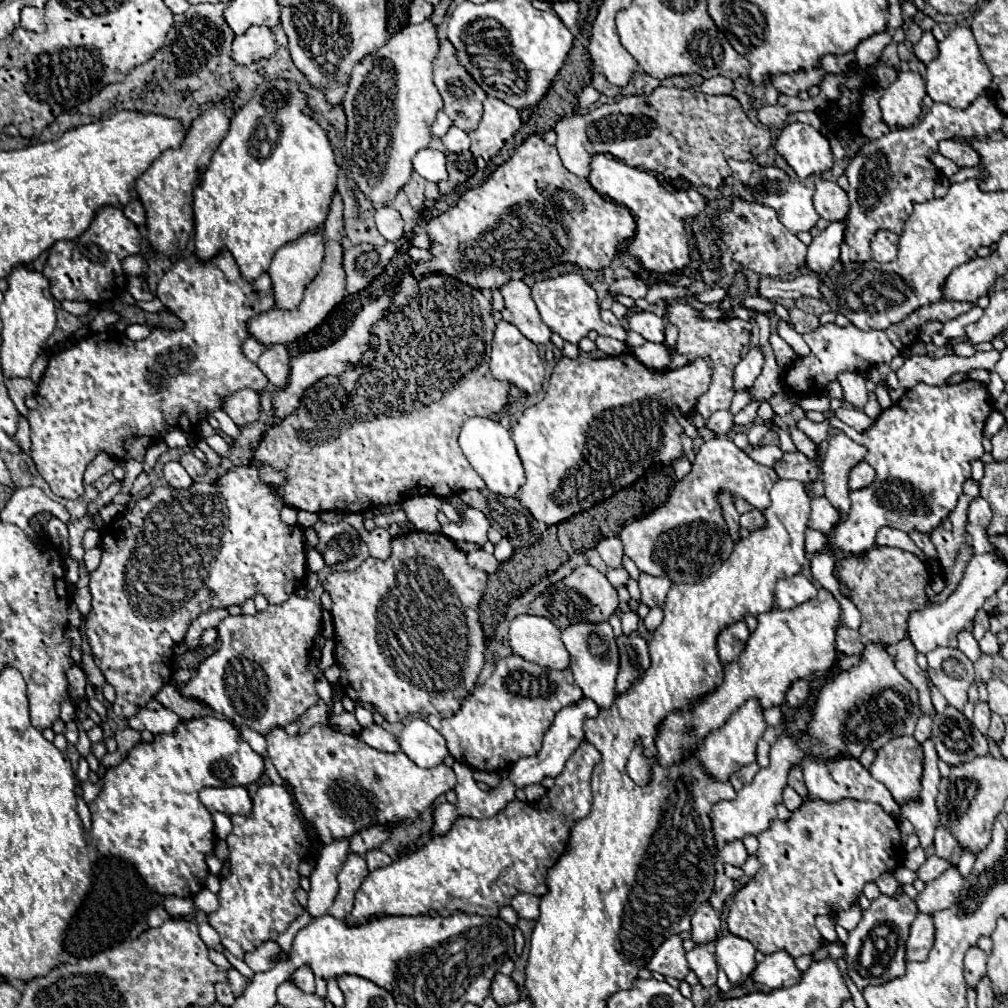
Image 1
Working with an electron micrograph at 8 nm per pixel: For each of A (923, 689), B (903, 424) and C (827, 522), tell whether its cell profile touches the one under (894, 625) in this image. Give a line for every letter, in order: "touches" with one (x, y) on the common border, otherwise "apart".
A: touches (897, 641)
B: touches (858, 613)
C: apart

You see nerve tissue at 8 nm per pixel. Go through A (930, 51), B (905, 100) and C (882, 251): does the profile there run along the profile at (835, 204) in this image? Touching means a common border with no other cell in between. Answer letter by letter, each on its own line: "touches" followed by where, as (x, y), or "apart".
A: apart
B: apart
C: apart

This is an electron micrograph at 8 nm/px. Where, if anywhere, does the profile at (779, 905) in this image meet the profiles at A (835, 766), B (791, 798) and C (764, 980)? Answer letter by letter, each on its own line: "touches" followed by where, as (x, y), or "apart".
A: touches (856, 799)
B: touches (799, 807)
C: touches (781, 950)

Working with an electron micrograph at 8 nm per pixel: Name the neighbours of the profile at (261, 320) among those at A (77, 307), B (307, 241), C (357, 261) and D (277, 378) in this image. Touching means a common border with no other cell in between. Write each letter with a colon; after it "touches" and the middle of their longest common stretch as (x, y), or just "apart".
A: apart
B: touches (313, 279)
C: touches (343, 269)
D: touches (278, 343)

